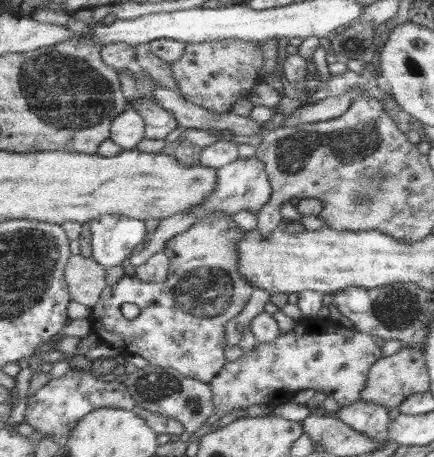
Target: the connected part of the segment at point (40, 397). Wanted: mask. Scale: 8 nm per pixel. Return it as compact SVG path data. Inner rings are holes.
M70 369L60 378L53 378L45 386L29 397L26 402L24 423L32 426L43 436L54 435L57 438L63 435L70 436L78 423L91 411L100 410L103 407L122 408L134 411L136 415L146 419L149 427L160 434L182 435L185 425L175 417L168 417L143 408L137 399L130 395L129 387L117 380L100 381L98 376L94 377L90 371L79 371Z

